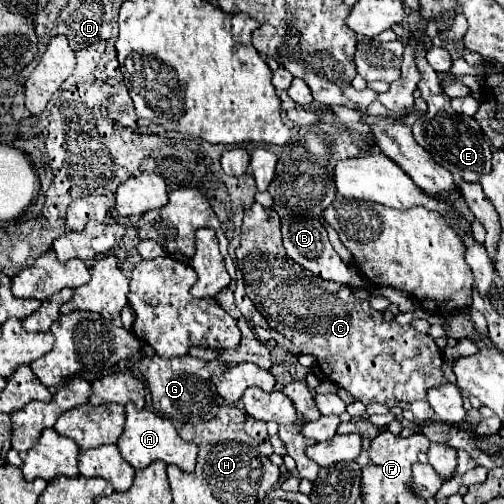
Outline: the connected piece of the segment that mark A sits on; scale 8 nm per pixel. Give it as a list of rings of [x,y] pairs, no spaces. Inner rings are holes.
[[[130,402],[126,404],[126,430],[124,430],[122,438],[118,440],[118,450],[120,450],[122,458],[136,470],[146,468],[154,460],[162,460],[166,464],[174,464],[174,466],[182,468],[184,472],[192,472],[196,466],[196,454],[198,454],[198,448],[190,442],[184,442],[168,418],[160,418],[146,408],[138,410]]]

